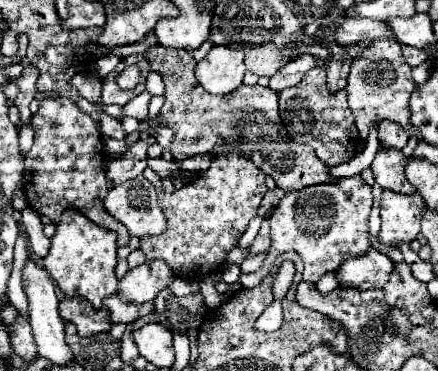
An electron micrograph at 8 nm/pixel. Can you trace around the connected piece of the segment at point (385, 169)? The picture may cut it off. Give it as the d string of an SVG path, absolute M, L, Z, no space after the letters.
M395 148L379 150L371 164L377 184L383 190L391 190L391 192L399 192L399 194L415 194L415 188L409 184L409 180L405 178L405 172L403 172L407 162L409 160Z

